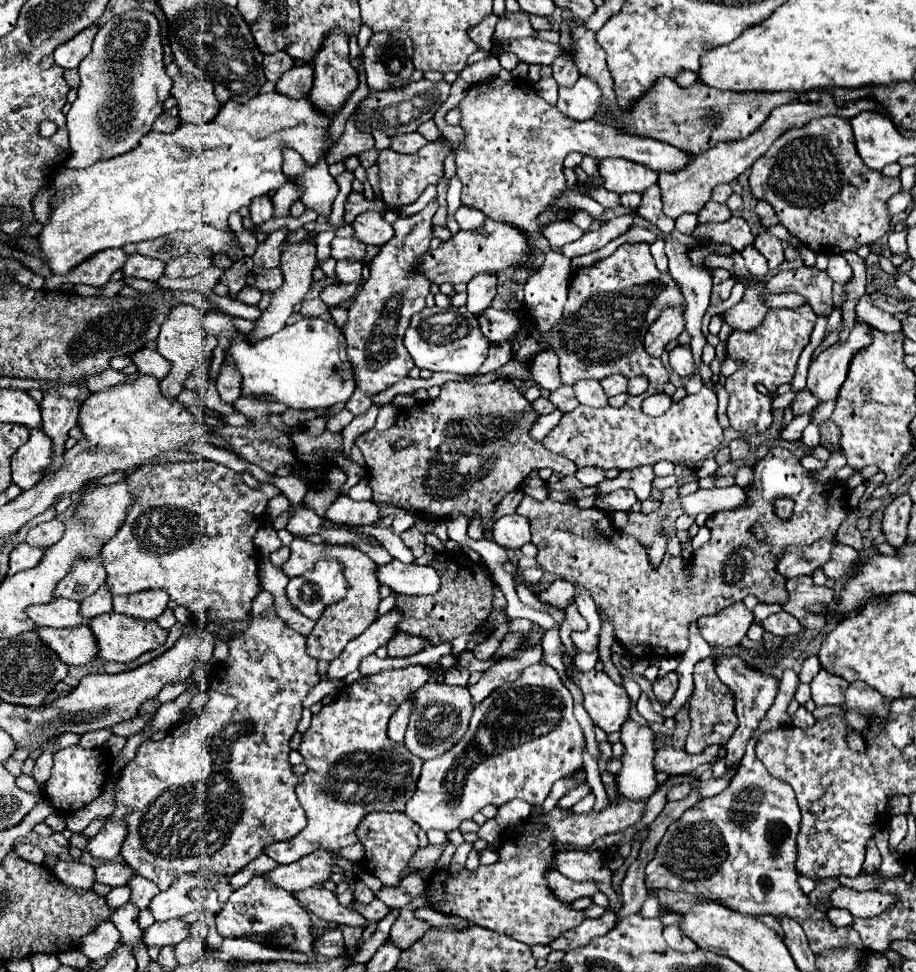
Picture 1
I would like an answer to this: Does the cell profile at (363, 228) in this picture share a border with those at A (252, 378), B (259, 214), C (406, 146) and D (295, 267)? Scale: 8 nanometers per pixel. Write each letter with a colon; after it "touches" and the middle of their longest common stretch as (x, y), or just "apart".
A: apart
B: apart
C: apart
D: apart

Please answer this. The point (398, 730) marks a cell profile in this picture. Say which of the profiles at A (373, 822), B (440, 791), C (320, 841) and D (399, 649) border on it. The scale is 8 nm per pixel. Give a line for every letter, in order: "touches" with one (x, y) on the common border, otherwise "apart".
A: apart
B: apart
C: touches (389, 721)
D: apart

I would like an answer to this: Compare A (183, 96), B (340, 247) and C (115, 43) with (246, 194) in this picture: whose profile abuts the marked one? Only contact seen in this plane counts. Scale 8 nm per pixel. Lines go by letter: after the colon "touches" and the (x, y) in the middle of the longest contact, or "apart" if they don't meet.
A: touches (203, 123)
B: apart
C: touches (111, 157)

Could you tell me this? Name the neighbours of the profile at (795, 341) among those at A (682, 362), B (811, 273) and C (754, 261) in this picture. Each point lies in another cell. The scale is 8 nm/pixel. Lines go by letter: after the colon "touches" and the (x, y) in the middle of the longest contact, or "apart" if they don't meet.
A: apart
B: touches (811, 307)
C: apart

